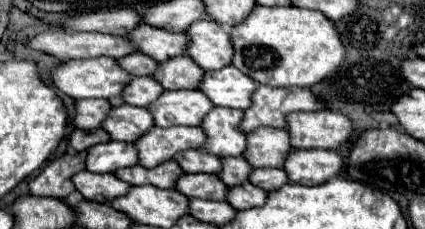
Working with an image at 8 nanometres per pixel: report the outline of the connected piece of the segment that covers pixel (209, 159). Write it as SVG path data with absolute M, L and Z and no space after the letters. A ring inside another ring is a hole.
M185 150L183 154L175 154L175 162L187 174L191 174L191 172L217 174L221 170L221 158L217 158L213 154L207 154L203 150Z

